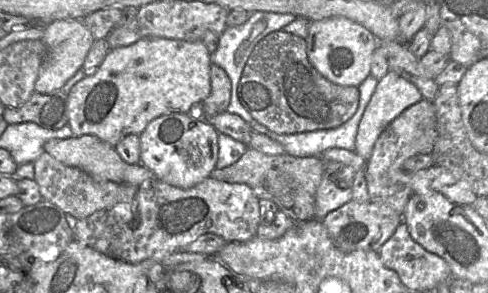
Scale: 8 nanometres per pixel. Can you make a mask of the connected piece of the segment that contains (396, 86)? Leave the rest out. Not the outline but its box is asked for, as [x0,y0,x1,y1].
[354,70,423,161]

